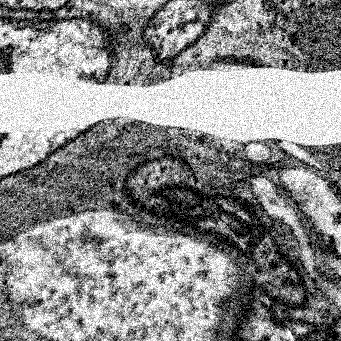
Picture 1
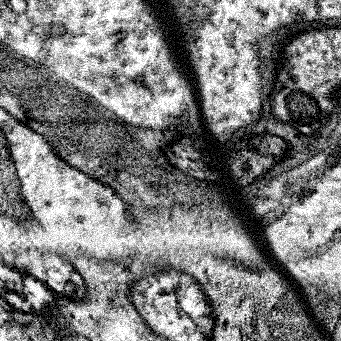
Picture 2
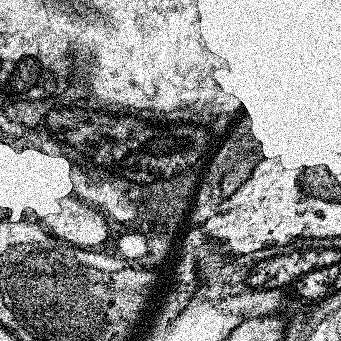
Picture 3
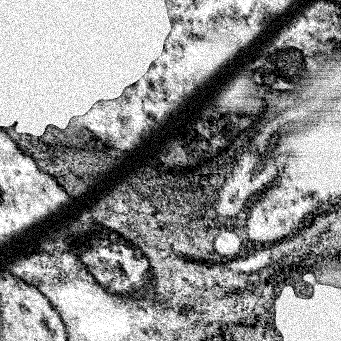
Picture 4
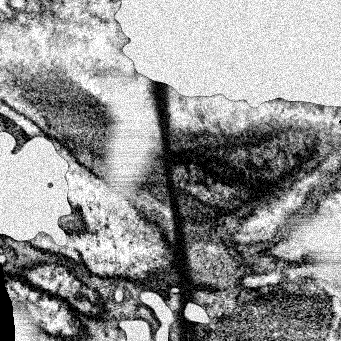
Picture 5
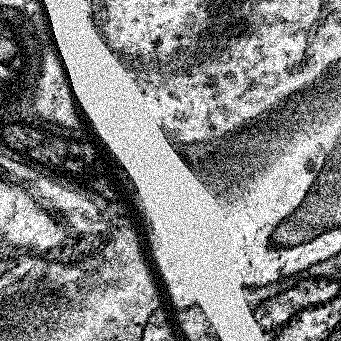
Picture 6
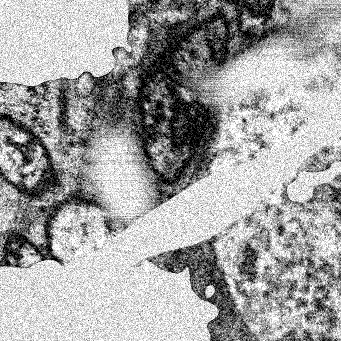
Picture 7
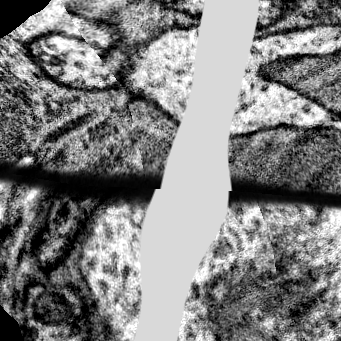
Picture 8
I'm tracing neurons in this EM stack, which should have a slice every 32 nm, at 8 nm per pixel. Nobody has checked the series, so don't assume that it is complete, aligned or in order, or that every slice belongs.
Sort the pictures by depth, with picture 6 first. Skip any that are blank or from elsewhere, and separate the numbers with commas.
6, 5, 8, 2, 7, 1, 3, 4

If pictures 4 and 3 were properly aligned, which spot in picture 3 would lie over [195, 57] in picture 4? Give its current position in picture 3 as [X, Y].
[182, 30]

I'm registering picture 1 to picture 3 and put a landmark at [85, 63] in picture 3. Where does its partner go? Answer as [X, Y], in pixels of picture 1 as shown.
[226, 293]

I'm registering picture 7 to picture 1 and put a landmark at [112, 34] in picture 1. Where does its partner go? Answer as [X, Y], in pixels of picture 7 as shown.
[67, 206]

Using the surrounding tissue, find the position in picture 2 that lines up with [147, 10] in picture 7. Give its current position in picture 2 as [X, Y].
[266, 211]

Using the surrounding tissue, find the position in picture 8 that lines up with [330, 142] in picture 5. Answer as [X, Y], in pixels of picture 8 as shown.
[20, 274]

